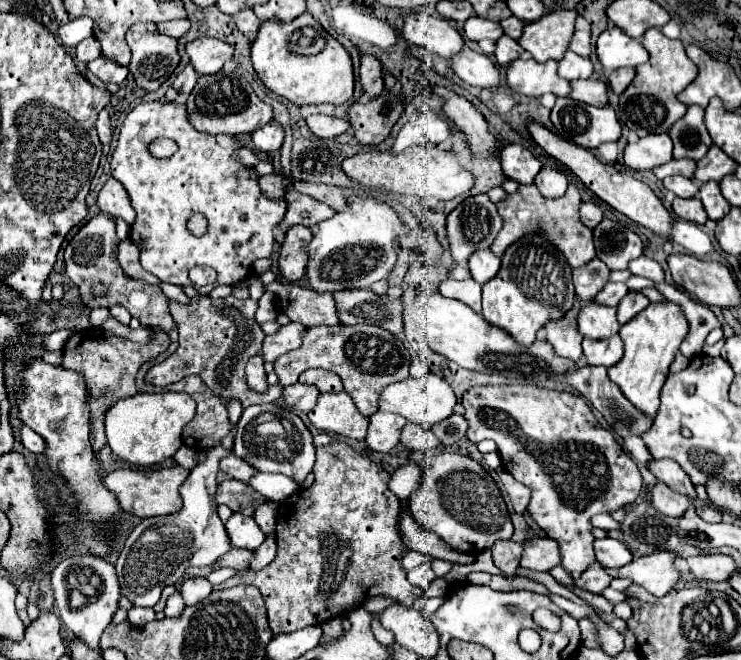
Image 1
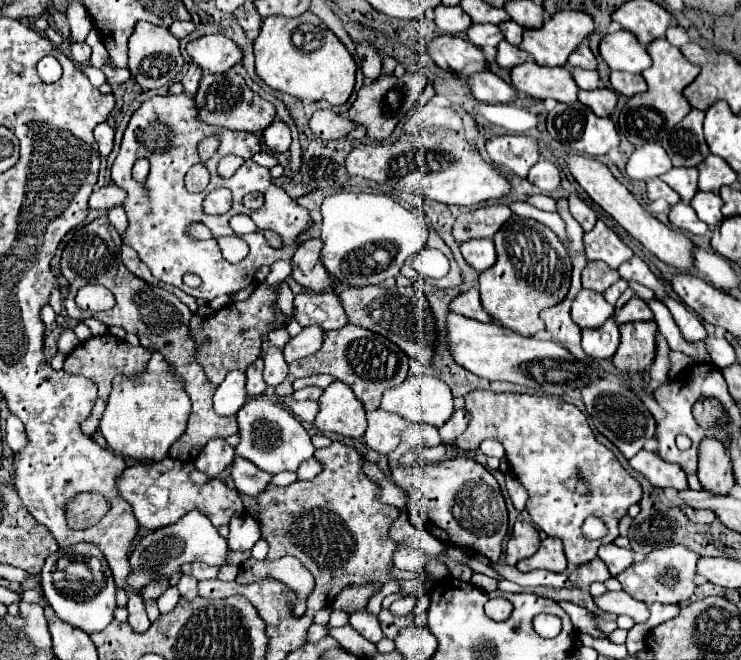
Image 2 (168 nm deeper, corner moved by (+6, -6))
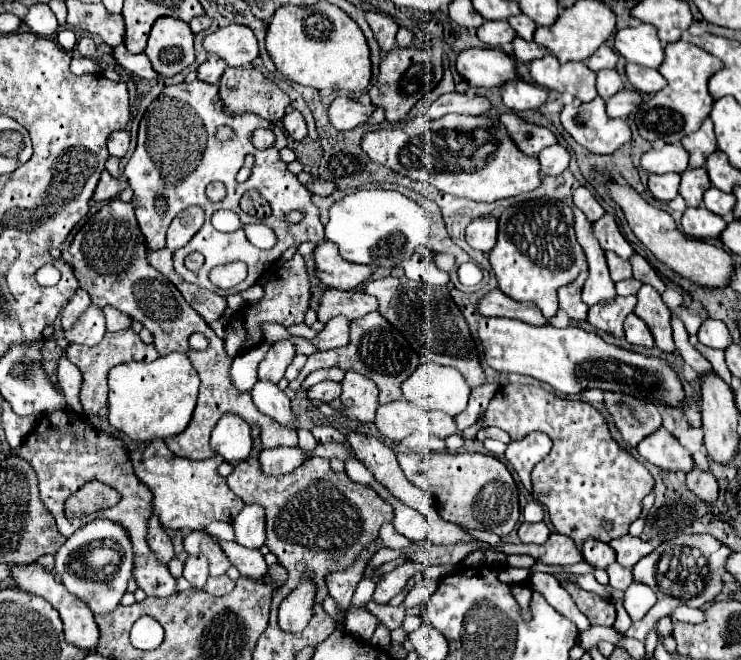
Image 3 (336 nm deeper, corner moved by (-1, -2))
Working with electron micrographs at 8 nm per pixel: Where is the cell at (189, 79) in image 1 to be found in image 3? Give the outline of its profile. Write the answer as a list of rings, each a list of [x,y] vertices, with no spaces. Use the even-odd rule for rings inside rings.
[[[208,57],[200,67],[198,67],[198,79],[204,83],[218,83],[222,73],[226,69],[226,63],[220,57]]]

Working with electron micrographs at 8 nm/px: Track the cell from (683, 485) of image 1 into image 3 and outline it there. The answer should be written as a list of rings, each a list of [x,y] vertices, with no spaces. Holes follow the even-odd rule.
[[[662,427],[648,435],[642,443],[638,443],[638,453],[650,461],[652,465],[664,469],[664,471],[692,471],[694,461],[690,453]]]

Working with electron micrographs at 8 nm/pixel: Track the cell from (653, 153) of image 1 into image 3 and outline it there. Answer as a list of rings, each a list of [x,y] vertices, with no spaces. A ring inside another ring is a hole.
[[[662,145],[660,149],[650,149],[642,155],[640,165],[648,173],[682,173],[688,169],[688,153],[682,145]]]

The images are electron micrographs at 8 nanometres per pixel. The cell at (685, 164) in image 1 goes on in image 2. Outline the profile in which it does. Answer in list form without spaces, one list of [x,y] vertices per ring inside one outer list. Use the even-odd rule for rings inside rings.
[[[673,167],[671,171],[667,171],[665,175],[661,175],[661,179],[679,193],[681,201],[689,203],[695,193],[697,193],[697,169],[687,169],[687,167]]]

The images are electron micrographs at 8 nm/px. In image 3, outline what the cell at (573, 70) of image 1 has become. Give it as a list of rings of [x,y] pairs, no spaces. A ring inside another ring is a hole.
[[[602,69],[596,73],[596,91],[602,99],[612,97],[622,89],[622,79],[616,69]]]

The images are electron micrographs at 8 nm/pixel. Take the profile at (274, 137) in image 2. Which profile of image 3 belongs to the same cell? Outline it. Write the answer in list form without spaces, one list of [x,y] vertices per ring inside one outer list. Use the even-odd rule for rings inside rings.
[[[288,111],[282,119],[282,125],[284,125],[284,131],[286,135],[292,139],[292,141],[302,141],[306,137],[306,121],[302,117],[302,113],[298,111]]]

